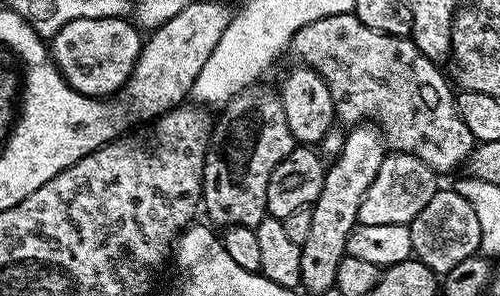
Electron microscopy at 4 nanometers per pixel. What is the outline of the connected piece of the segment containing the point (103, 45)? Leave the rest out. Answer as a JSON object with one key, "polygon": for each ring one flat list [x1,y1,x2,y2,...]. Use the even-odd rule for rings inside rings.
{"polygon":[[77,18,65,23,50,39,51,57,75,90,86,97,107,99,118,94,131,80,144,38,139,37,140,30,130,23,124,18]]}

